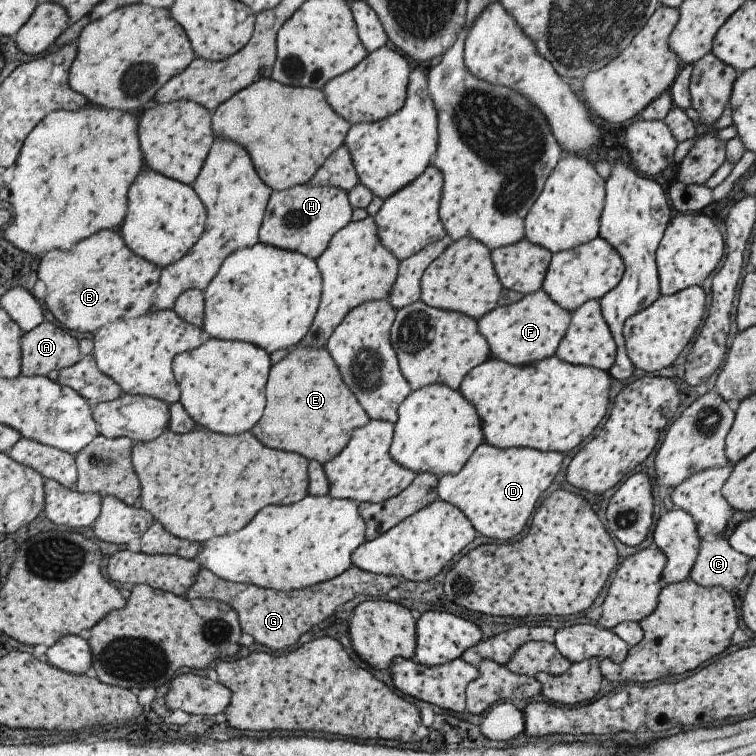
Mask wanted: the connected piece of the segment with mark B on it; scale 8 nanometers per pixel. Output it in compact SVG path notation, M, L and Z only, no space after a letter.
M100 230L90 238L78 242L74 250L52 250L40 257L37 277L46 285L47 310L70 330L94 333L106 323L122 318L133 319L145 315L153 308L153 296L159 285L162 268L134 254L116 230Z

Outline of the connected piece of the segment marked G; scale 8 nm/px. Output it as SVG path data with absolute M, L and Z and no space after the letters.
M351 566L332 580L302 590L284 592L227 581L216 576L206 567L201 567L194 586L187 590L185 596L188 599L214 599L229 604L238 613L243 632L250 634L262 646L268 646L270 650L278 652L278 650L286 650L288 646L294 646L304 632L312 630L316 624L330 618L340 604L352 600L356 594L386 598L386 594L396 586L398 586L398 577L375 575Z

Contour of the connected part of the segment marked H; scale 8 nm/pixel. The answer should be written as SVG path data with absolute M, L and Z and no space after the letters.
M308 183L281 191L272 191L259 228L259 242L282 250L296 251L316 260L330 239L352 220L353 208L348 192L336 187Z

